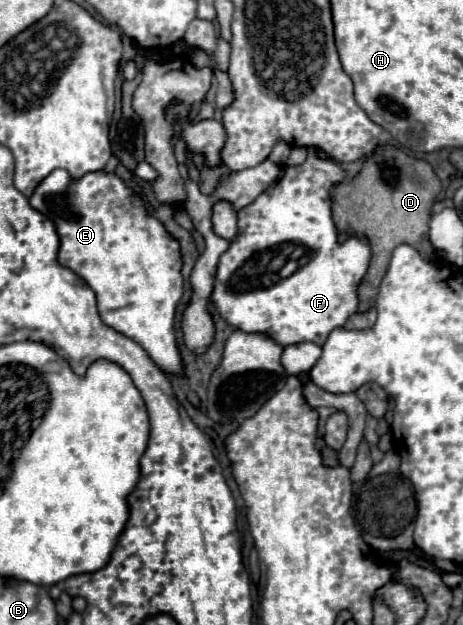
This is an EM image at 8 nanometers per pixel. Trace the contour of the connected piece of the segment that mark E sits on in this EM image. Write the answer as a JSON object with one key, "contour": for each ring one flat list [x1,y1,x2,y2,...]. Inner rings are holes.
{"contour":[[55,169,39,183,29,203,33,209,37,209,55,223,61,237,59,263,83,277,85,283,95,291,103,323,139,343,165,373,181,377,183,361,177,349,173,329,175,307,183,295,179,243,165,231,165,227,155,217,147,215,143,203,117,175,105,175,103,171,87,173,85,177,73,181,65,169]]}

